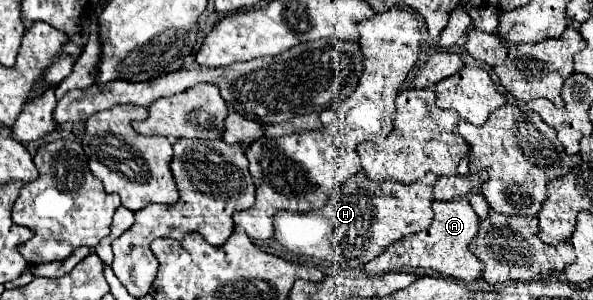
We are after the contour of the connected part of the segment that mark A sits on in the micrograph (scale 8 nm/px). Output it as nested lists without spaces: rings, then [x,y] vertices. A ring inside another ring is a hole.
[[[458,198],[452,202],[434,202],[432,210],[434,210],[434,222],[426,230],[390,244],[384,254],[380,254],[376,260],[366,264],[366,272],[382,274],[382,272],[402,272],[404,268],[412,268],[412,270],[428,268],[428,270],[440,272],[444,276],[458,278],[466,284],[478,280],[482,276],[484,264],[468,248],[470,242],[478,234],[480,220],[478,220],[476,212],[472,210],[472,206],[468,204],[466,198]]]

